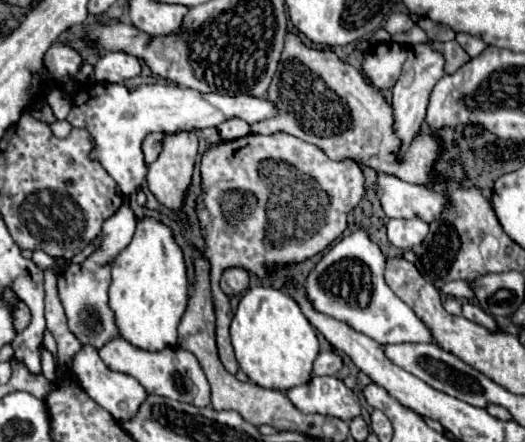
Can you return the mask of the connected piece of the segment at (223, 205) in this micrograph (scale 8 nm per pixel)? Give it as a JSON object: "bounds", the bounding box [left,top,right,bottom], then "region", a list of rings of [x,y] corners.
{"bounds":[198,133,364,375],"region":[[[286,133],[274,135],[249,134],[234,141],[224,142],[226,147],[212,145],[202,159],[202,197],[198,199],[198,219],[206,237],[204,255],[210,259],[212,271],[212,297],[216,309],[216,345],[222,365],[228,373],[236,375],[238,361],[230,343],[230,321],[232,309],[228,297],[218,287],[220,275],[228,267],[244,267],[248,271],[260,271],[260,277],[266,277],[266,269],[274,265],[282,265],[282,239],[286,239],[286,247],[290,247],[290,263],[300,263],[304,259],[314,257],[324,251],[332,241],[336,241],[346,229],[346,215],[354,205],[362,199],[364,193],[364,177],[358,163],[348,161],[332,161],[318,147],[304,143]]]}

